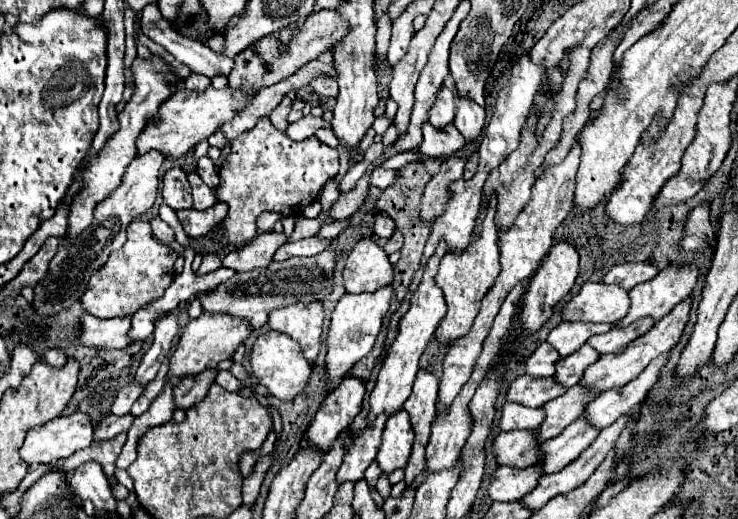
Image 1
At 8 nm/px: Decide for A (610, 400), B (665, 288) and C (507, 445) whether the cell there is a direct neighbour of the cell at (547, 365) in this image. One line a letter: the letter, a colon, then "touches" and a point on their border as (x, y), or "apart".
A: apart
B: apart
C: apart

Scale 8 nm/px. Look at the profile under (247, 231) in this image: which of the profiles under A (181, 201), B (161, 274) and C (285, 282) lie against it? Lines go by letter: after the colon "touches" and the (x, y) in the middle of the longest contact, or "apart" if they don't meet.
A: apart
B: apart
C: apart

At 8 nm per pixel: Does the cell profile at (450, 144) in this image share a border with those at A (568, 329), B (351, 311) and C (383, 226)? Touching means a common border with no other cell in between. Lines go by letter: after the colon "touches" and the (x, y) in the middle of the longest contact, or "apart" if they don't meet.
A: apart
B: apart
C: apart

